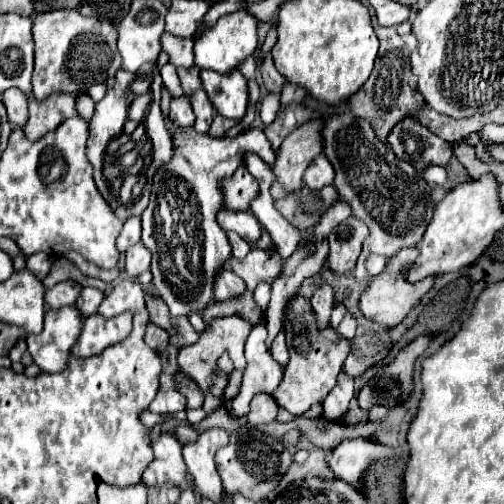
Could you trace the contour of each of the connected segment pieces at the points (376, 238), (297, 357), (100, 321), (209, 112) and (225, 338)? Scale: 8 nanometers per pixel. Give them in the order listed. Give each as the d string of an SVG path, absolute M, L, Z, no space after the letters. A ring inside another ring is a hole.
M352 113L332 115L324 127L324 153L336 171L334 187L340 199L346 201L354 217L364 219L370 227L370 235L364 241L360 261L356 265L356 281L370 283L372 277L366 271L366 259L374 253L386 255L388 259L404 247L418 247L426 225L432 219L434 203L430 199L430 187L410 163L400 161L386 143L376 139L368 121L352 117Z
M298 295L292 297L292 303L288 303L286 309L286 323L284 323L290 361L284 369L282 383L272 393L276 403L286 411L290 411L292 415L304 415L312 405L324 403L326 395L334 389L336 377L342 371L344 361L350 353L350 341L340 337L332 327L326 327L322 331L316 329L312 323L312 315L314 313L308 299L302 299Z
M122 313L112 319L104 319L102 315L92 315L84 319L84 329L78 345L72 347L76 357L90 357L102 353L106 345L116 345L132 331L132 315Z
M198 89L192 99L192 109L194 109L194 115L196 115L196 123L194 123L194 131L198 133L208 133L210 125L212 125L212 119L214 119L214 107L212 103L208 101L206 97L206 91L204 89Z
M232 315L232 317L226 317L226 319L216 319L216 321L212 323L210 331L204 333L198 343L186 345L186 347L180 351L180 355L178 355L180 369L182 369L186 375L190 375L190 377L198 383L198 387L200 387L202 391L208 389L208 385L210 385L210 381L212 381L212 369L216 367L216 359L218 359L224 351L230 355L234 367L243 371L246 366L244 346L250 329L252 329L252 323L246 321L246 319L240 317L240 315Z

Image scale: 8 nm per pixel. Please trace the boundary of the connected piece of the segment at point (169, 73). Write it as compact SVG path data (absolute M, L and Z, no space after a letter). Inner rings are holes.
M166 63L164 67L160 67L160 75L162 75L162 79L164 79L164 85L170 89L172 97L182 95L180 81L178 81L178 73L176 73L176 69L174 69L170 63Z

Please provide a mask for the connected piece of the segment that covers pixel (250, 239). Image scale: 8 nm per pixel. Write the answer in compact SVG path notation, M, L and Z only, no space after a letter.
M222 209L218 221L224 231L234 231L250 247L258 247L258 241L262 237L262 225L260 221L256 221L254 213L236 213L232 209Z

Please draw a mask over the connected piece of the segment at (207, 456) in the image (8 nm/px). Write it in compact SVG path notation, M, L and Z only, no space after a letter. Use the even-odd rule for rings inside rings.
M214 427L210 431L204 431L196 443L184 445L182 455L188 473L194 479L194 489L202 499L210 499L214 503L226 501L226 493L222 489L214 457L218 449L228 445L228 431Z

